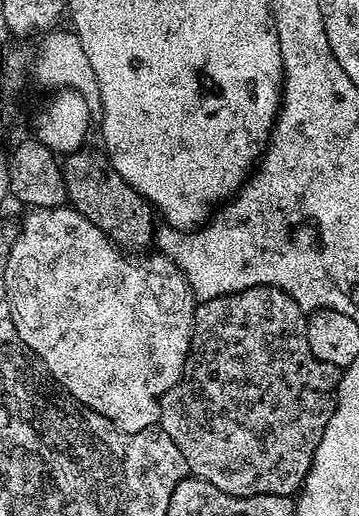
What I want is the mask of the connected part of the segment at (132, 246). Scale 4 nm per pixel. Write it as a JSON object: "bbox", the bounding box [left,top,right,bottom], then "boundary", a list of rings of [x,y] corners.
{"bbox":[62,146,157,254],"boundary":[[[84,146],[67,154],[62,165],[70,207],[79,211],[127,254],[143,252],[150,244],[152,247],[157,232],[156,225],[151,225],[153,209],[143,195],[129,187],[125,178],[117,174],[106,151],[99,149],[98,152],[95,148]]]}

